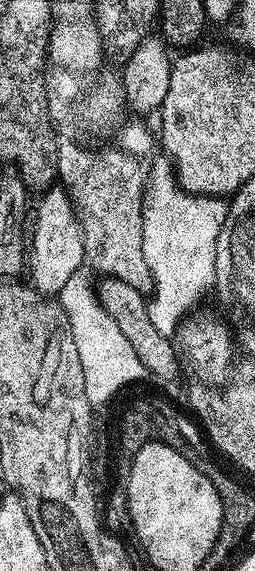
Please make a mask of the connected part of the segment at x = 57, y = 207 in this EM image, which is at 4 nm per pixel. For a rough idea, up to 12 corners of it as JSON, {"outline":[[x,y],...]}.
{"outline":[[65,188],[39,197],[28,237],[28,281],[57,295],[86,260]]}

